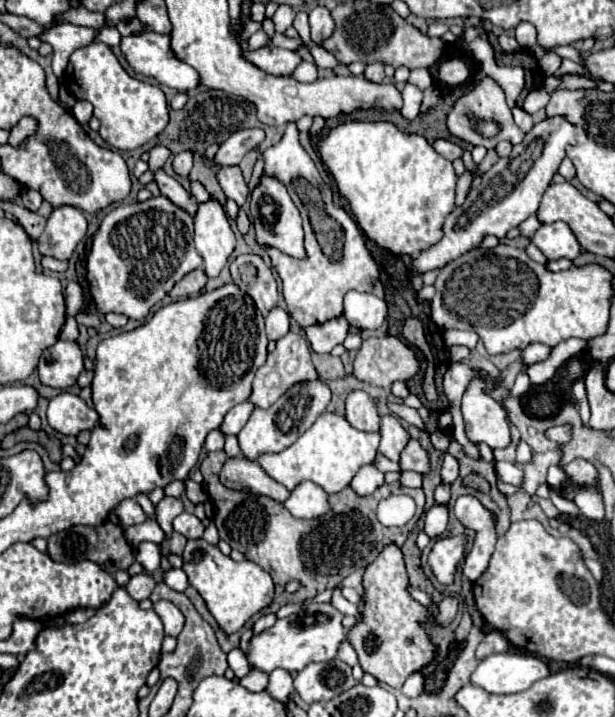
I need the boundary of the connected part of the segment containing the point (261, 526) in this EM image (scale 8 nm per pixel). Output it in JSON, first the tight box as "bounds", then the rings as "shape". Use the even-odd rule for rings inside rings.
{"bounds":[199,451,425,613],"shape":[[[225,451],[207,453],[199,465],[203,483],[207,483],[207,493],[215,505],[213,523],[223,541],[241,551],[245,559],[257,563],[273,577],[275,601],[269,607],[271,613],[277,613],[279,607],[289,603],[305,603],[329,587],[339,587],[347,575],[373,563],[373,559],[389,543],[403,547],[409,529],[415,527],[425,507],[425,493],[421,489],[409,489],[397,481],[391,485],[385,483],[367,497],[359,497],[353,493],[351,487],[345,487],[343,491],[331,495],[331,513],[325,513],[317,519],[295,519],[293,515],[289,515],[283,503],[277,503],[265,495],[251,495],[223,487],[219,481],[221,463],[225,463]],[[389,495],[411,495],[415,499],[417,513],[413,515],[411,523],[403,527],[385,527],[379,523],[375,513],[377,503]],[[291,581],[301,583],[295,593],[285,591],[285,585]]]}

